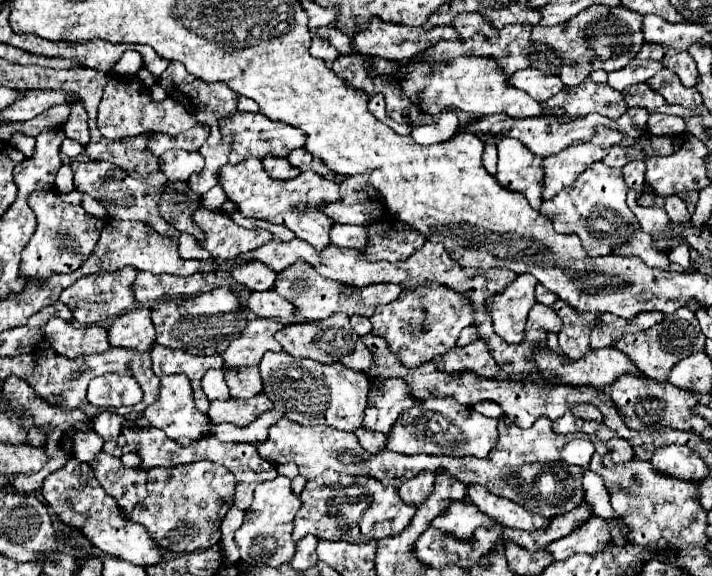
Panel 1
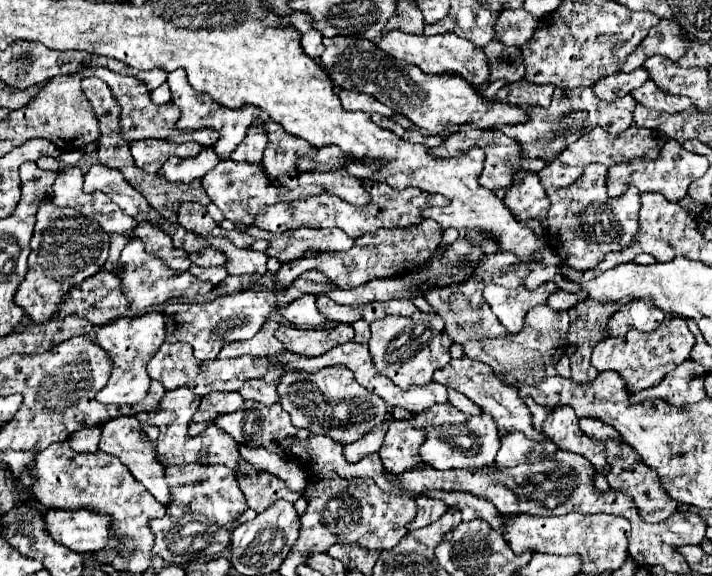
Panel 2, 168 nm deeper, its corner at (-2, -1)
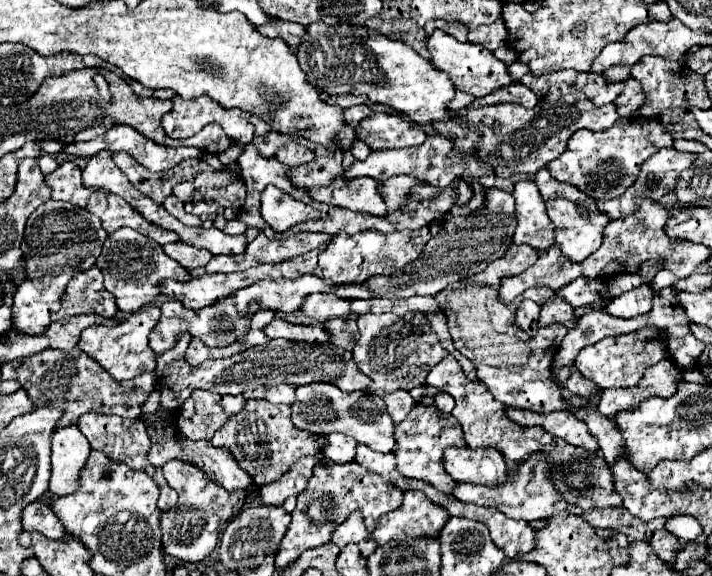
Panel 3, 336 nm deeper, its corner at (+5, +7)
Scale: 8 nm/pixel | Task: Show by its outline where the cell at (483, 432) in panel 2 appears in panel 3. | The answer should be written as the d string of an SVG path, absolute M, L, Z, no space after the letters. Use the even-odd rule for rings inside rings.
M467 444L445 448L443 466L453 480L483 486L497 486L507 472L501 452L495 448L469 448Z

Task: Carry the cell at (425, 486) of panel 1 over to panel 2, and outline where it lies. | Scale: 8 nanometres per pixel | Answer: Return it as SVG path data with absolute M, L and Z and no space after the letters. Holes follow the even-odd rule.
M418 496L418 516L412 520L412 524L408 524L408 530L416 530L416 528L424 528L432 522L436 522L444 512L448 512L448 506L440 500L432 500L426 496Z

